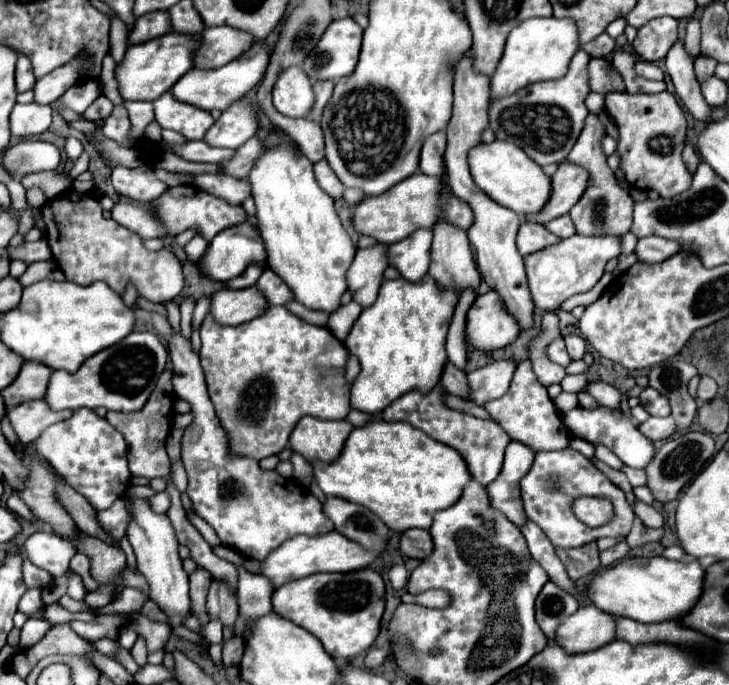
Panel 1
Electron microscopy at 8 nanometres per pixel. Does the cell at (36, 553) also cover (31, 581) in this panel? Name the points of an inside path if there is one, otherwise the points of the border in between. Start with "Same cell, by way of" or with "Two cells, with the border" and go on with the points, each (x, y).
Two cells, with the border (25, 559), (30, 560), (30, 562), (34, 564), (35, 567), (47, 570), (52, 576)

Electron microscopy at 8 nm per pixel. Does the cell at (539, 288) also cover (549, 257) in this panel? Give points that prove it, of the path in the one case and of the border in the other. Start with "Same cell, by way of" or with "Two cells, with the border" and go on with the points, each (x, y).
Same cell, by way of (545, 274)

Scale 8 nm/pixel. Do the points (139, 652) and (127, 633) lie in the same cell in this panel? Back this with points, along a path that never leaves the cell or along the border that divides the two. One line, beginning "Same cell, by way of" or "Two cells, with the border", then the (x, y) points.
Two cells, with the border (130, 651), (134, 647), (134, 644), (136, 643), (136, 640), (138, 639), (139, 635)

